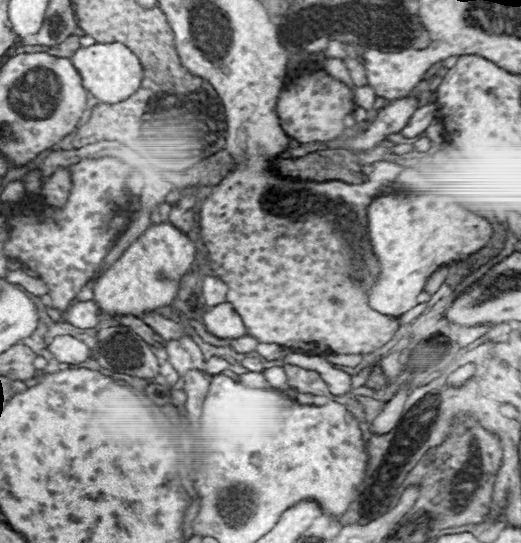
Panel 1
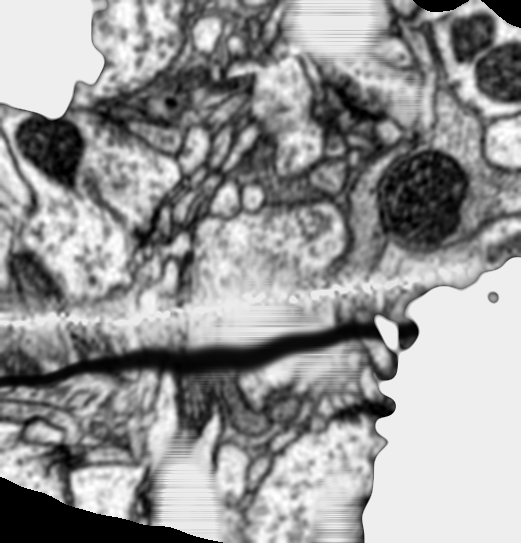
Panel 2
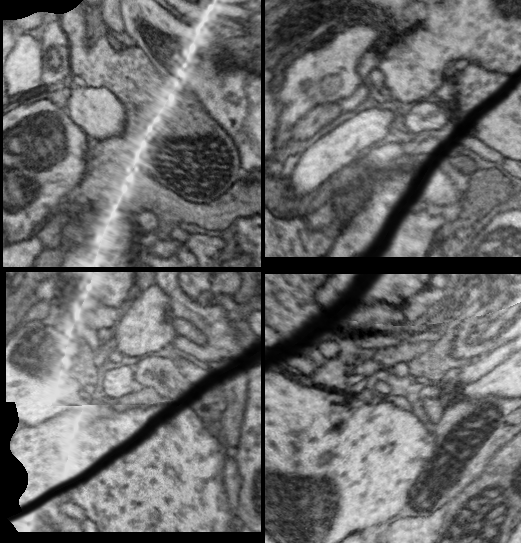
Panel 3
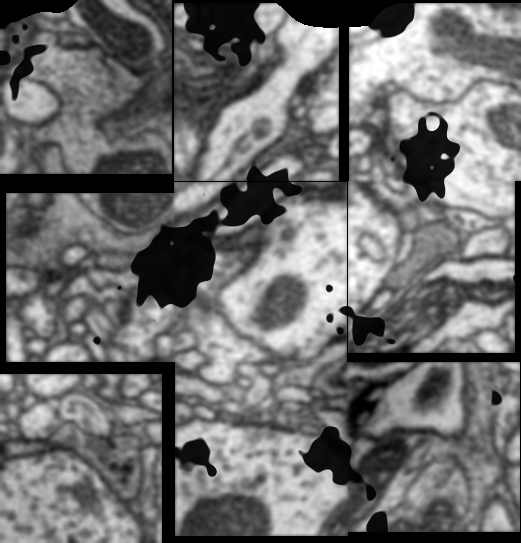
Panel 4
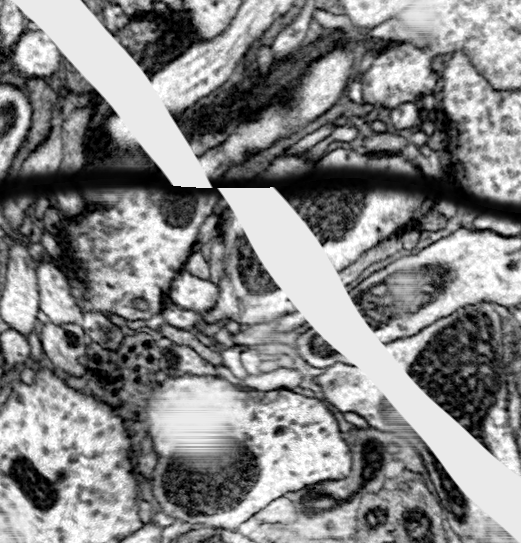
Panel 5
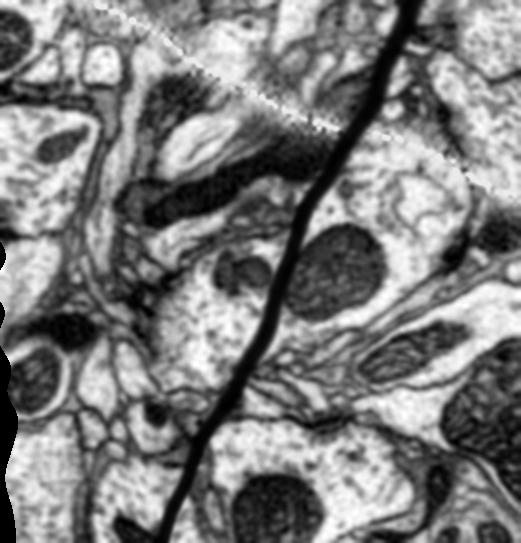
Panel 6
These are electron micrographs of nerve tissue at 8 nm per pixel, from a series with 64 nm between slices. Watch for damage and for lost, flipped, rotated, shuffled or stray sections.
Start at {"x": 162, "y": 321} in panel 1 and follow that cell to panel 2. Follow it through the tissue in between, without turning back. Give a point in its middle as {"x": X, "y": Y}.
{"x": 222, "y": 141}

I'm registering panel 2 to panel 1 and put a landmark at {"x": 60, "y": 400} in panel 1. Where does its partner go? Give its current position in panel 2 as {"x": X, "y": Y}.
{"x": 165, "y": 10}

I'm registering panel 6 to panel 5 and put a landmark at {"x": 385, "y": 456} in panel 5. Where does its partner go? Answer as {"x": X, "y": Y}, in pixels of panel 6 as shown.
{"x": 452, "y": 476}

